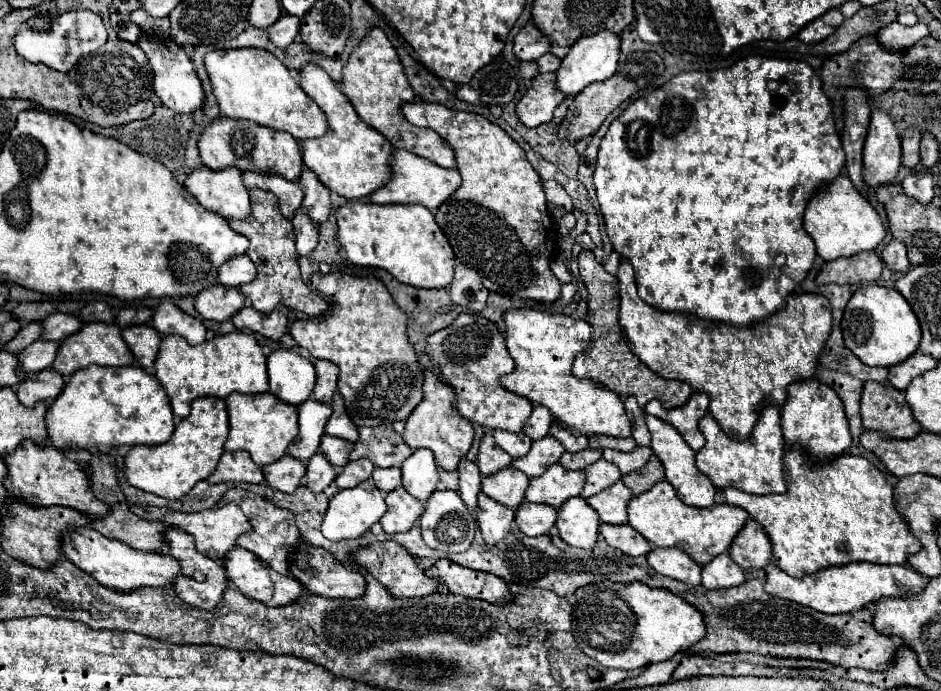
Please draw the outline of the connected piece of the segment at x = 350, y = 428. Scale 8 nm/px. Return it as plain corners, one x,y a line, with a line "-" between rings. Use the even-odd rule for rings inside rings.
340,393
334,395
332,409
334,409
334,413
332,413
332,417
330,417
328,425
326,425
326,435
334,435
334,437
340,437
340,439
356,443
356,439
358,439
358,427
348,419

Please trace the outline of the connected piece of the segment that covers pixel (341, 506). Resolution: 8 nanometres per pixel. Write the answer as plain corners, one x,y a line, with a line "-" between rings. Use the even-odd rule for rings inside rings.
372,481
358,483
352,489
340,489
334,497
330,497
328,511
322,521
322,535
330,541
342,541
342,539
356,539
364,535
374,523
380,521
380,517
386,513
386,503
382,493
374,487

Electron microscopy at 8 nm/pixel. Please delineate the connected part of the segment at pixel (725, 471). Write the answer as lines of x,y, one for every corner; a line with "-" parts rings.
764,407
760,413
758,423
754,425
748,439
738,441
730,439
720,425
714,421
714,417
706,415
698,421
698,427
702,435
706,437
706,445
696,453
696,467
716,485
716,487
736,487
746,493
784,493
784,473
782,473
782,455
784,455
784,437
780,427
780,409
778,407

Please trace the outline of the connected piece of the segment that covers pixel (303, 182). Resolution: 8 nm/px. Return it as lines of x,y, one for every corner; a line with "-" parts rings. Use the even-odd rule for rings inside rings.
310,169
302,171
302,175
298,179
298,185
304,191
302,207
304,207
306,215
314,223
324,223
328,219
330,209
332,209
332,205
330,205
330,189
324,187

